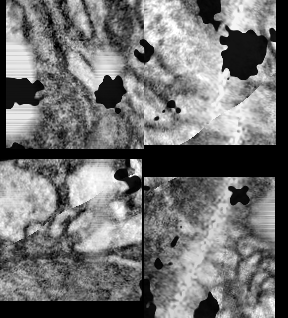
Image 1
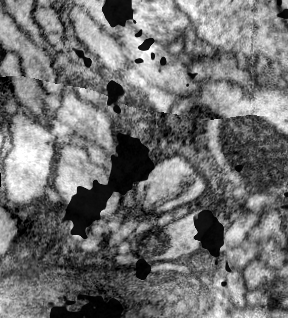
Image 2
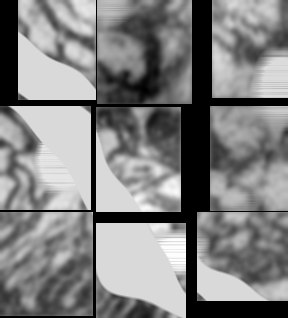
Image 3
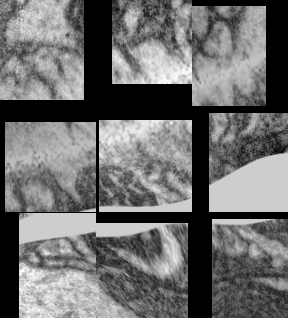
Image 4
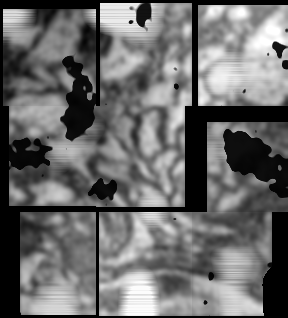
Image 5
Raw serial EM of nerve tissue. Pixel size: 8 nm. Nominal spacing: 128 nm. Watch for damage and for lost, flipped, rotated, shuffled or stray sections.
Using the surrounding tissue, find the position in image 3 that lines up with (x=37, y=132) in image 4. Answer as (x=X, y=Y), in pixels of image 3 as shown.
(x=255, y=172)

